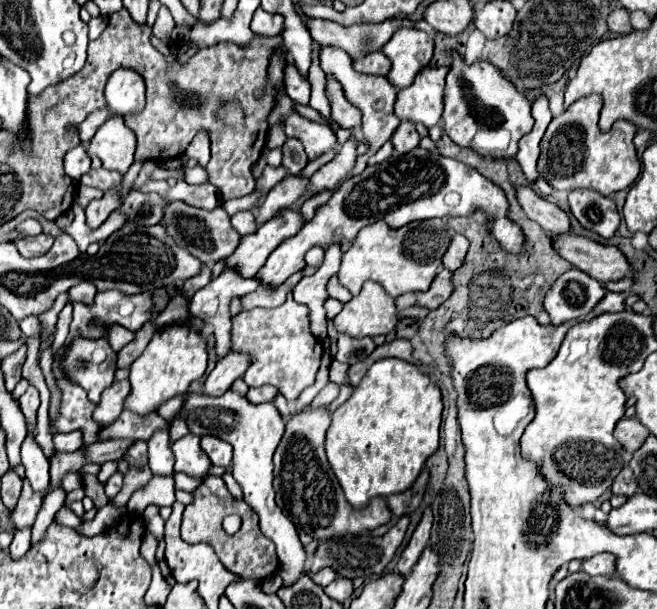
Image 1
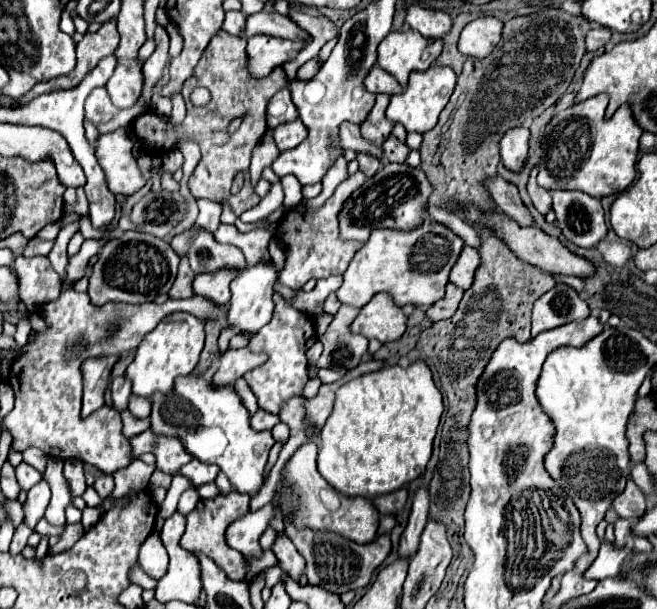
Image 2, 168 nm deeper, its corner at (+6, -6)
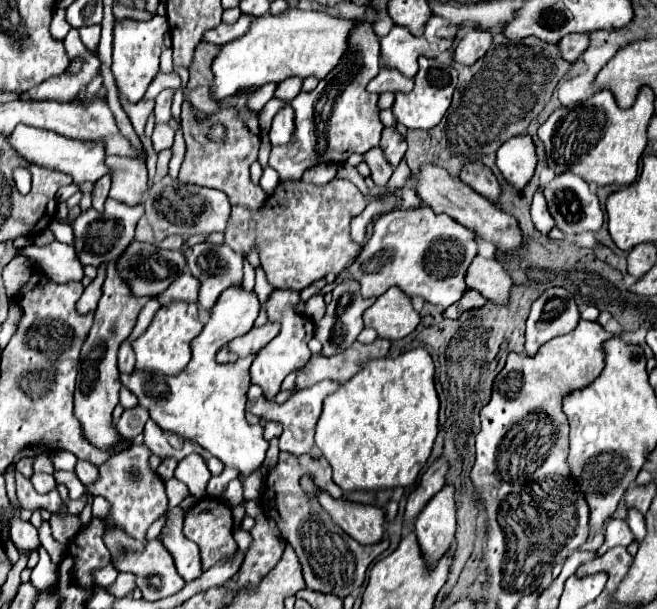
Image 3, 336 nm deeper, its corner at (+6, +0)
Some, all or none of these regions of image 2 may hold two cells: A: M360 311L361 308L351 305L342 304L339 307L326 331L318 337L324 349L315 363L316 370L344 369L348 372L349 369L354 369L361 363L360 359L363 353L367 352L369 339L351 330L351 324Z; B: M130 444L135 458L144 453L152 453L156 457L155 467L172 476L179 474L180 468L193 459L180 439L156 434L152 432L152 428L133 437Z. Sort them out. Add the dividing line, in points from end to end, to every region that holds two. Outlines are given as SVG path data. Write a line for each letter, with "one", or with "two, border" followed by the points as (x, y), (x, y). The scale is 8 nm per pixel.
A: one
B: one

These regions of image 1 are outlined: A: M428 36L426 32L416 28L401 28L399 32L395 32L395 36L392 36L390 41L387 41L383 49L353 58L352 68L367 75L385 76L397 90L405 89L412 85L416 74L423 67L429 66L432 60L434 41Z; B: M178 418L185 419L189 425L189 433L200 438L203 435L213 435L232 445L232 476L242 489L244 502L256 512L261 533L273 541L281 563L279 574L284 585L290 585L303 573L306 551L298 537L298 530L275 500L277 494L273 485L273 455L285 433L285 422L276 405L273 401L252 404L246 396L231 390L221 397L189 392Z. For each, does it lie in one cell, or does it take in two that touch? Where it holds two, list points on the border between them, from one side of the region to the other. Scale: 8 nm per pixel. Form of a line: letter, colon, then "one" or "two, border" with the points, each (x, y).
A: two, border (382, 50), (390, 62), (385, 76)
B: one

